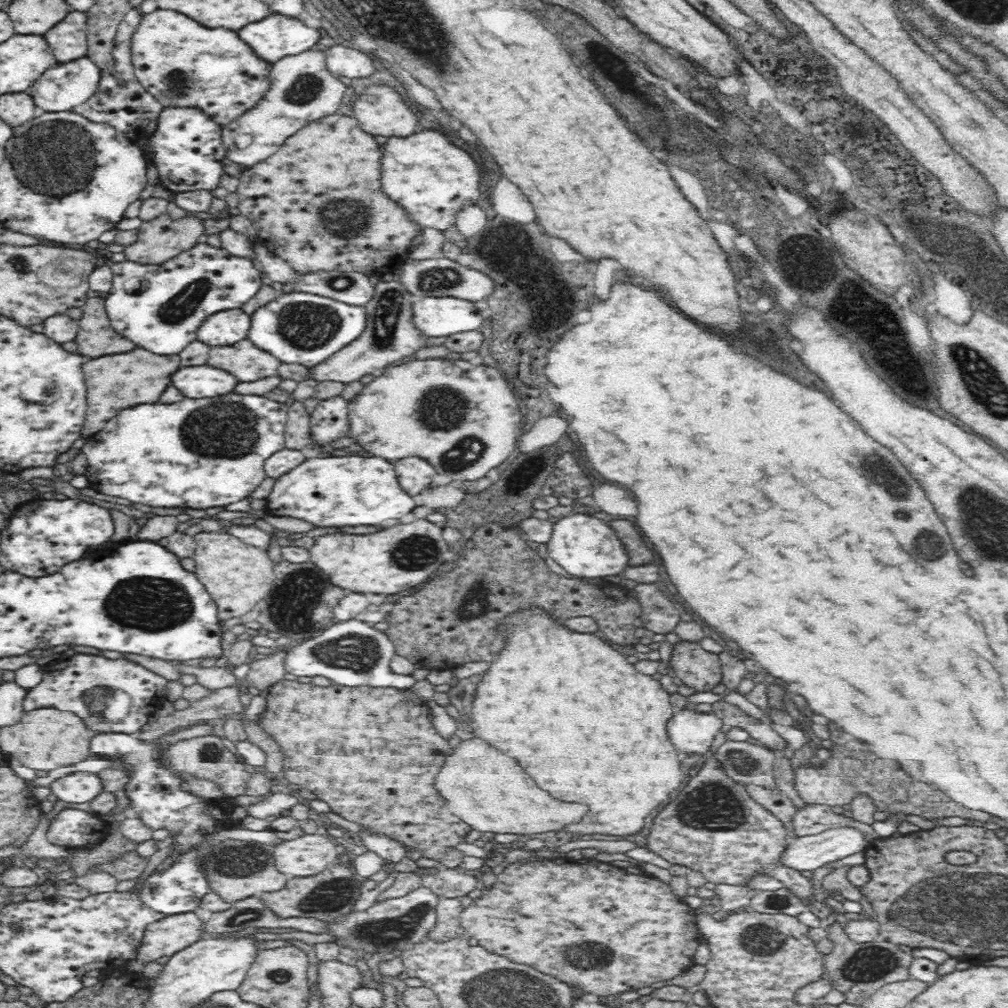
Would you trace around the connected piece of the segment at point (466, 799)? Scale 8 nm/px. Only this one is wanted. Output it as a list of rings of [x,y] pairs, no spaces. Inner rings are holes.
[[[478,736],[465,738],[454,748],[433,778],[433,787],[448,804],[448,811],[478,832],[534,834],[558,830],[582,818],[582,806],[550,798],[550,794],[540,790],[514,758],[502,754]]]

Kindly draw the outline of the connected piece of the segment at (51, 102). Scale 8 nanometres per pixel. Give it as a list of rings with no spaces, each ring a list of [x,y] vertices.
[[[83,57],[46,70],[46,74],[42,74],[42,78],[38,78],[38,82],[34,82],[34,86],[30,86],[30,90],[26,90],[26,94],[30,94],[34,98],[36,106],[40,106],[41,112],[62,113],[64,110],[74,112],[77,106],[84,104],[96,94],[98,84],[101,82],[101,73],[98,66],[87,57]]]

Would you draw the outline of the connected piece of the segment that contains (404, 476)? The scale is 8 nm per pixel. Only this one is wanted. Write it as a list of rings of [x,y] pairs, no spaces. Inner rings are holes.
[[[410,456],[410,458],[402,458],[392,462],[396,474],[398,474],[398,482],[400,486],[408,492],[414,494],[422,492],[426,486],[430,485],[432,476],[435,474],[435,469],[418,456]]]

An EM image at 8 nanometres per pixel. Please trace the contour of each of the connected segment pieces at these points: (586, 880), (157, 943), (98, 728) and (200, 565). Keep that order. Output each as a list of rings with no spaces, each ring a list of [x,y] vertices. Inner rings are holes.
[[[564,856],[557,858],[546,859],[543,861],[536,861],[531,863],[520,863],[515,861],[510,863],[506,869],[502,870],[500,874],[496,875],[496,882],[490,888],[482,888],[480,898],[472,901],[470,906],[466,906],[460,914],[460,925],[465,930],[466,936],[476,940],[477,946],[486,950],[486,953],[502,957],[506,961],[514,964],[522,964],[530,966],[534,970],[551,976],[560,982],[564,982],[570,988],[578,990],[582,994],[582,998],[606,1000],[610,996],[618,996],[624,992],[636,992],[640,988],[652,986],[656,982],[664,982],[670,980],[679,974],[688,971],[692,966],[693,956],[701,944],[702,936],[697,927],[697,916],[695,910],[687,906],[684,900],[675,896],[668,885],[660,881],[656,877],[648,874],[636,875],[628,874],[616,866],[610,866],[610,863],[595,861],[590,858],[582,858],[579,861],[568,860]]]
[[[196,913],[166,916],[163,920],[144,929],[142,945],[136,960],[127,964],[128,972],[140,974],[144,966],[159,958],[171,958],[188,946],[200,941],[205,924]]]
[[[76,654],[60,664],[42,666],[44,678],[40,684],[30,688],[26,696],[26,710],[36,708],[58,708],[74,712],[82,718],[84,726],[96,734],[132,734],[148,722],[164,701],[164,690],[168,680],[152,674],[150,670],[130,660],[106,660],[102,656]],[[106,698],[113,698],[106,703]],[[102,706],[106,706],[102,714]],[[98,710],[102,716],[90,716]]]
[[[200,532],[194,536],[194,540],[196,540],[194,572],[198,574],[198,579],[213,598],[220,622],[254,610],[258,601],[268,596],[276,573],[274,573],[275,564],[272,563],[265,547],[245,544],[229,533]]]

